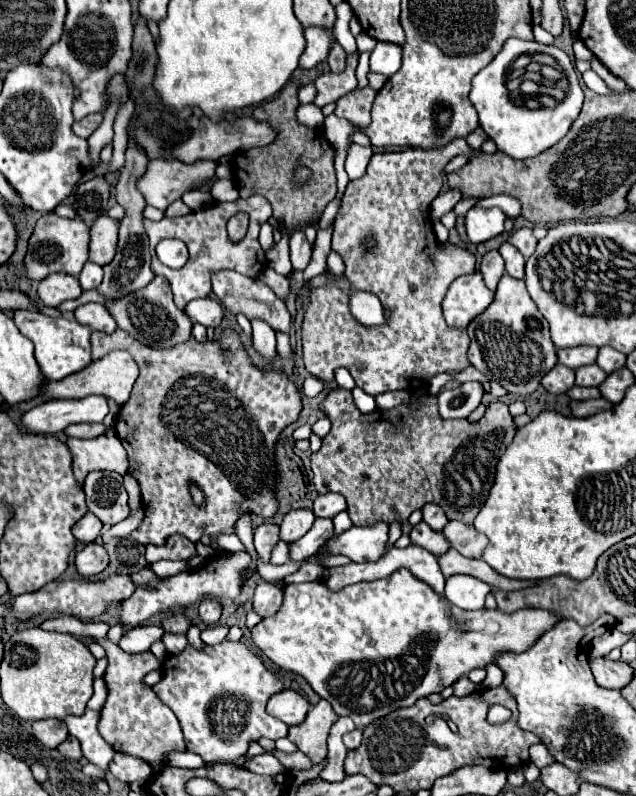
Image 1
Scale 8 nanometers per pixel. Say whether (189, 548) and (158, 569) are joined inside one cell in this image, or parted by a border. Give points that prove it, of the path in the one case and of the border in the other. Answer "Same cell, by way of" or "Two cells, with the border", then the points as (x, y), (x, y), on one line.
Two cells, with the border (149, 564), (157, 563), (161, 560), (179, 562), (188, 561)

